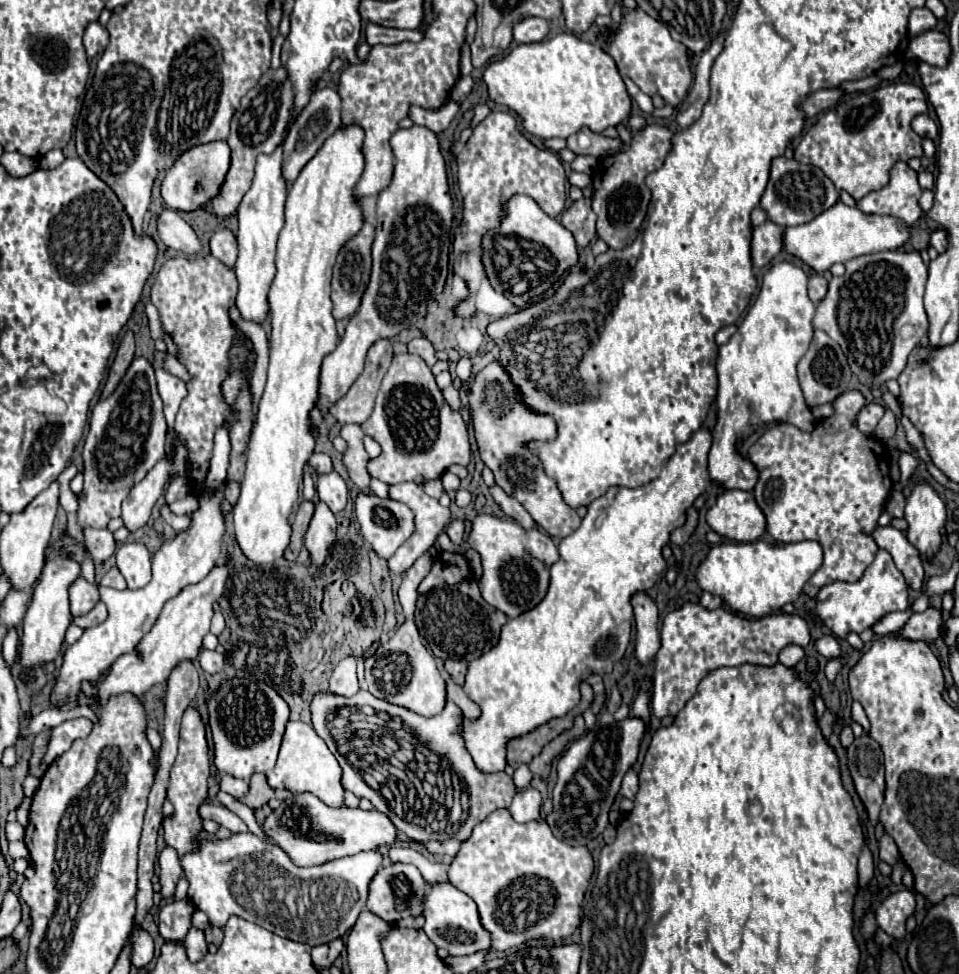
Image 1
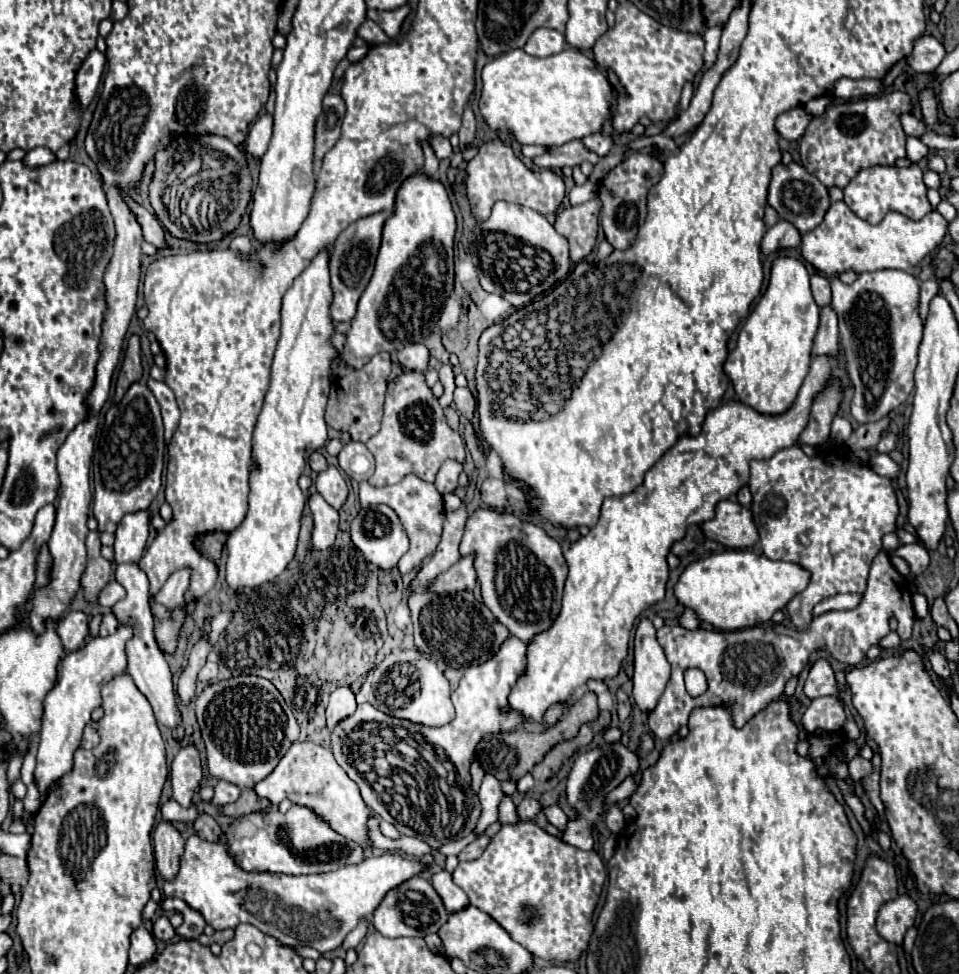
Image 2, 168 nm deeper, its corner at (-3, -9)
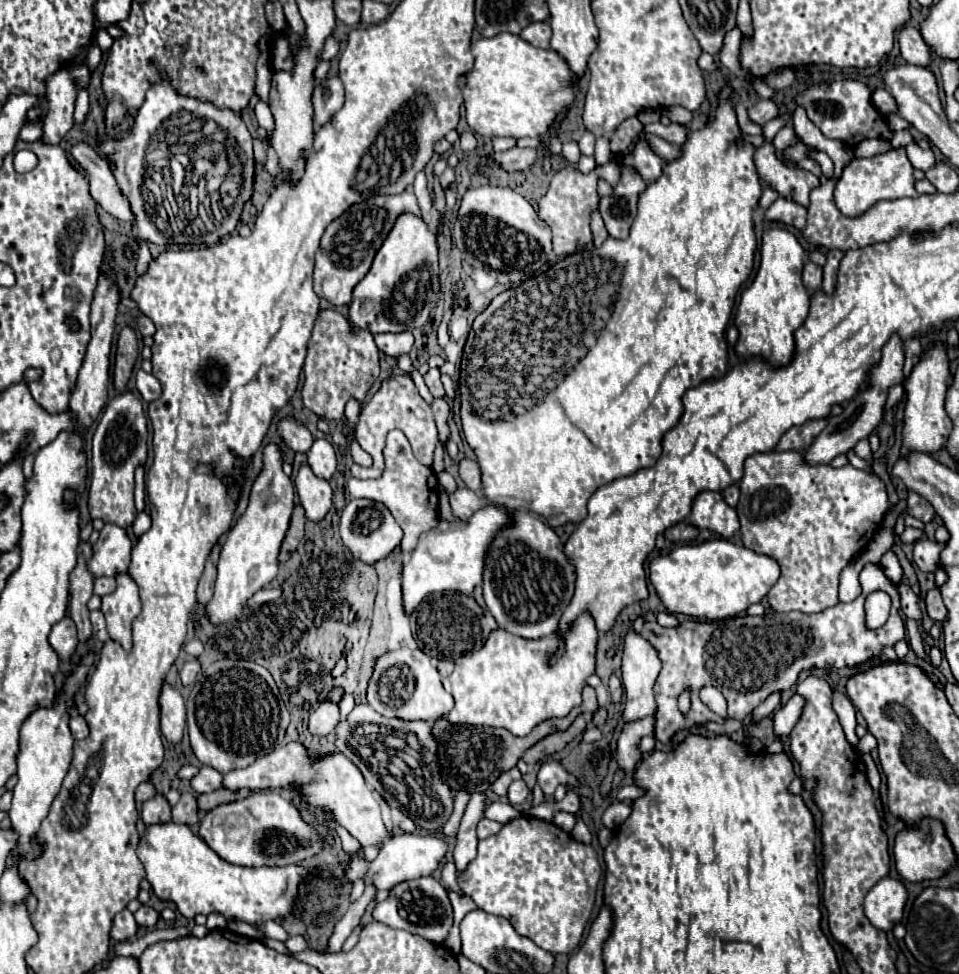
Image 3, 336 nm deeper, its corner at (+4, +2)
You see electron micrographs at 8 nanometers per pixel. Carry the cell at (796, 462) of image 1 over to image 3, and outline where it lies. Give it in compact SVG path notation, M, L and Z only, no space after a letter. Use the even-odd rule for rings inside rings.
M769 451L745 459L745 475L739 481L739 489L741 499L737 505L737 515L741 515L739 523L743 547L775 559L781 567L781 579L767 593L767 601L773 611L819 613L835 607L839 603L839 573L869 545L885 517L885 511L889 509L887 491L881 479L875 473L855 469L853 465L845 465L841 469L827 465L805 465L801 451Z

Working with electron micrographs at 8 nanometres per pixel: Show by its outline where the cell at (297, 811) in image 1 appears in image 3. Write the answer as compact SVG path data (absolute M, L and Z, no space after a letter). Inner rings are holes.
M255 791L243 801L219 805L211 809L199 823L199 837L227 863L233 865L245 865L245 867L263 867L263 865L293 865L303 859L313 857L321 849L321 841L317 841L315 831L311 825L307 825L301 817L299 811L283 799L275 791Z

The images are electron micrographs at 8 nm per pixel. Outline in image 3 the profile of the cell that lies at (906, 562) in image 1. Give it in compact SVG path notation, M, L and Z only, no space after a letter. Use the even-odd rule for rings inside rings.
M927 537L919 539L915 543L915 565L925 573L935 573L939 567L939 555L943 551L943 545L937 541L931 541Z

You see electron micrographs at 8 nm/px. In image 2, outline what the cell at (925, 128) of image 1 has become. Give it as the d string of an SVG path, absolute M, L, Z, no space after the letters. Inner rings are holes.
M904 114L904 116L900 118L900 122L902 122L904 132L906 132L908 136L914 136L914 138L920 138L920 136L928 130L926 124L922 124L922 120L918 120L918 118L912 116L912 114Z

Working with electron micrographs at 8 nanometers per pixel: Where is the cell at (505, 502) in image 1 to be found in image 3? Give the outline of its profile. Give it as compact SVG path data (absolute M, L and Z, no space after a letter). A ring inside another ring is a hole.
M461 459L459 461L459 477L465 481L465 485L479 493L481 491L481 471L479 471L479 465L471 459Z

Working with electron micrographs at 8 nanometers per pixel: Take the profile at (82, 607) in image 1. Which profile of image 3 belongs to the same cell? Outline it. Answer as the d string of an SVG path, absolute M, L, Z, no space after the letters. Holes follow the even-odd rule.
M63 617L59 623L53 625L49 635L49 645L57 653L59 661L69 661L77 647L77 629L71 617Z

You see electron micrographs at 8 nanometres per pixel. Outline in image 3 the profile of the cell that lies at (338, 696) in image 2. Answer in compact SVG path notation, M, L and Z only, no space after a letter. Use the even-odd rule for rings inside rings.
M323 701L309 717L309 733L325 737L335 731L335 725L339 723L339 705L331 701Z

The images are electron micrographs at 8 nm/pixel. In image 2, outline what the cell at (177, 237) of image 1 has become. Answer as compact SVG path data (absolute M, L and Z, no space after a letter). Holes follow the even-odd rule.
M126 198L126 202L130 204L130 208L132 208L132 212L136 214L138 222L142 224L144 240L150 242L150 244L154 244L158 250L164 248L164 246L166 246L166 232L164 232L160 220L158 220L154 214L150 214L146 208L142 208L140 204L136 204L132 198Z

